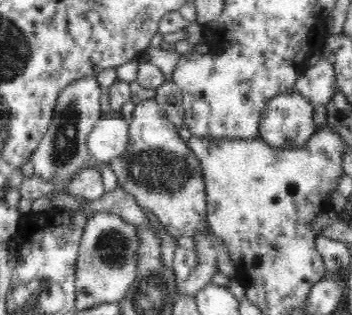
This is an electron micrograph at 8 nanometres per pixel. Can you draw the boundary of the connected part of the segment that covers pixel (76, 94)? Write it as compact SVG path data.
M97 77L82 79L72 82L73 84L61 94L57 102L56 112L50 121L49 129L33 153L34 174L43 180L72 180L90 164L96 165L88 147L86 139L89 132L94 128L96 121L101 117L100 97L102 90Z

